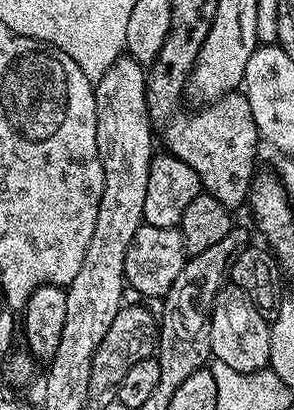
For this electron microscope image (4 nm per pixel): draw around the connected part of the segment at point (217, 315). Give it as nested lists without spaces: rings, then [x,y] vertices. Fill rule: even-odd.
[[[230,283],[219,290],[211,316],[211,357],[233,367],[233,371],[255,373],[269,365],[271,327],[264,310],[258,309],[241,287]]]

